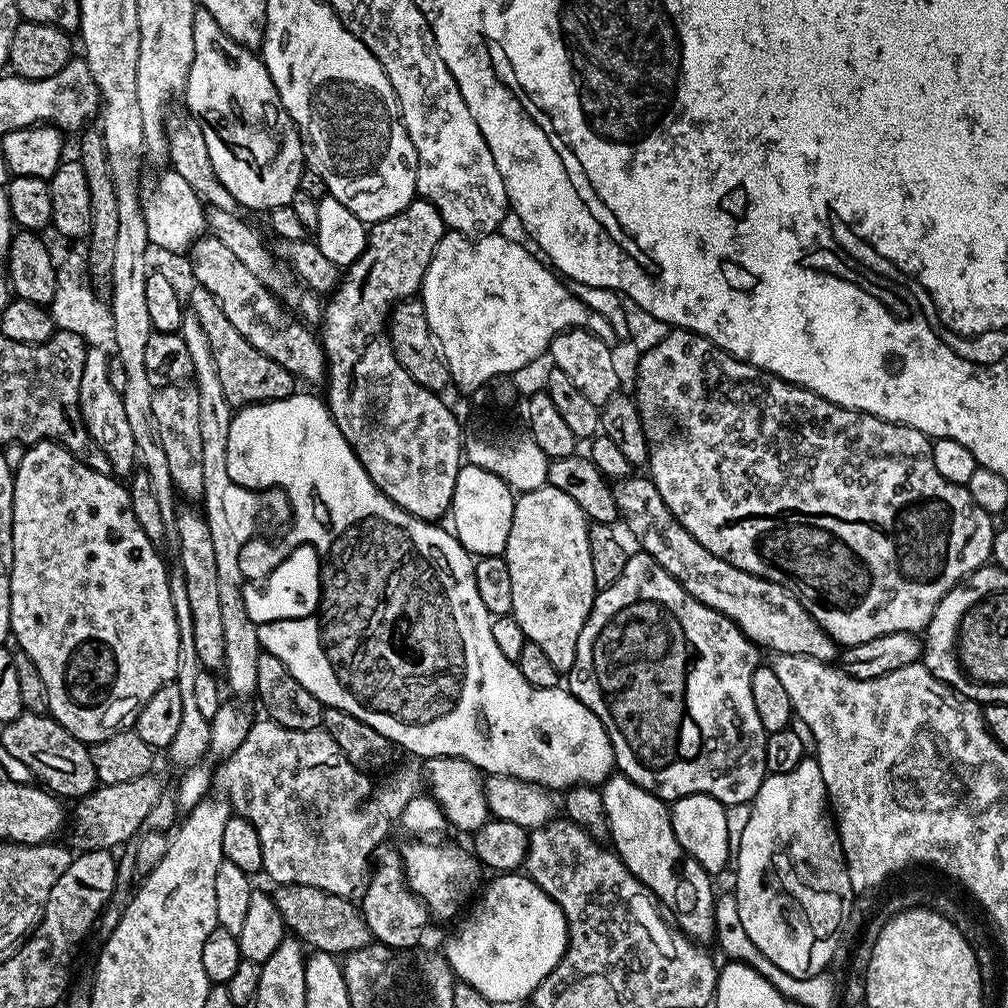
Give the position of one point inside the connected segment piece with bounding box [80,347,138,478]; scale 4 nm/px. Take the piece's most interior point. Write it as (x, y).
(102, 408)

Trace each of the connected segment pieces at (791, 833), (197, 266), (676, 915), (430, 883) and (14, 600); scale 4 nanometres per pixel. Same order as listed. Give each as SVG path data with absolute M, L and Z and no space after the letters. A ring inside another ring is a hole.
M805 758L802 762L798 762L798 766L794 766L794 770L790 770L790 774L765 775L758 794L752 799L751 810L752 813L746 823L745 830L742 832L741 846L734 861L734 868L736 867L734 893L737 898L739 917L742 918L743 929L749 934L750 940L758 946L758 950L762 954L771 957L774 966L782 968L786 974L793 975L796 979L806 980L808 977L823 973L827 969L831 955L834 953L835 944L839 942L841 929L845 924L846 910L851 907L854 901L850 874L844 861L844 851L840 845L840 833L833 813L830 811L828 791L826 790L826 782L822 782L820 763L815 758Z
M205 234L199 240L192 241L190 257L192 256L192 276L197 285L210 294L222 306L222 314L234 325L234 330L254 346L254 350L262 350L266 358L274 358L286 370L290 370L293 376L304 380L308 384L325 383L328 375L328 359L324 357L324 345L318 339L307 323L291 324L284 313L281 301L267 288L250 274L248 267L243 264L228 249L218 242L218 238L211 234ZM312 331L312 332L311 332ZM304 379L304 380L303 380Z
M613 774L604 781L601 798L611 847L626 870L672 911L671 919L674 924L676 919L675 927L683 935L693 942L711 941L716 935L713 877L678 842L669 805L623 774Z
M412 838L408 841L408 845L400 848L400 861L404 864L404 877L408 879L412 893L428 907L428 915L433 921L448 920L456 915L459 917L460 907L464 903L467 905L481 887L480 861L467 847L459 848L456 844L431 844L432 840L428 838Z
M41 440L39 444L26 447L25 457L22 458L22 464L14 471L12 481L14 482L14 498L12 499L12 573L8 576L10 578L10 622L12 623L10 632L14 640L16 636L17 642L20 643L17 644L19 651L28 655L30 662L34 662L38 674L42 674L42 682L46 682L48 712L52 719L57 720L71 736L76 736L79 740L91 746L98 743L99 740L110 738L110 734L131 729L136 722L136 713L142 710L142 706L146 706L146 702L152 697L154 690L171 684L176 679L176 671L178 670L178 622L174 618L174 602L170 602L168 568L166 564L160 561L160 556L156 553L157 545L154 541L146 538L146 534L142 534L142 526L138 526L138 518L134 518L134 510L130 510L132 499L128 497L127 487L119 479L90 470L90 466L83 464L77 456L70 455L61 444L51 440Z

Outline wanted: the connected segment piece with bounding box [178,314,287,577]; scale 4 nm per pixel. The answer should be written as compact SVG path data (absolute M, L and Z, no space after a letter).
M191 314L185 315L180 324L178 335L186 342L186 350L190 350L192 376L198 394L203 484L203 496L200 502L203 516L210 529L216 557L217 577L219 577L220 564L238 564L238 554L241 553L242 546L255 535L254 528L264 518L264 505L273 504L276 508L281 505L284 506L287 496L278 488L263 489L261 492L257 492L251 488L238 486L230 478L227 469L226 447L229 441L230 422L234 415L234 409L232 405L226 402L226 394L222 394L218 370L214 370L214 358L210 354L206 334L203 333L202 326L198 326L198 318Z

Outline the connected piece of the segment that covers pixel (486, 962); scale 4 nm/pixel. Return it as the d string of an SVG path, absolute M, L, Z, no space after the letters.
M505 872L492 879L496 880L489 882L488 889L487 884L483 889L484 897L482 892L471 905L472 913L459 921L460 929L449 938L448 945L442 948L442 955L452 967L452 975L457 981L474 986L474 990L478 990L478 994L482 994L494 1006L516 1004L519 1000L527 1001L533 990L564 957L564 951L568 948L568 923L559 906L527 874Z

